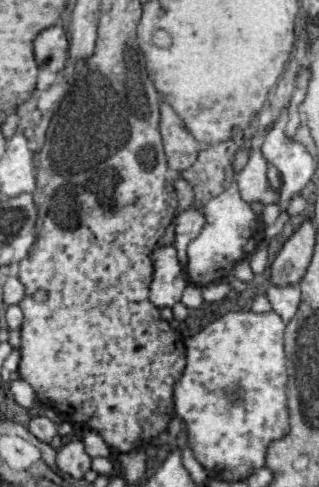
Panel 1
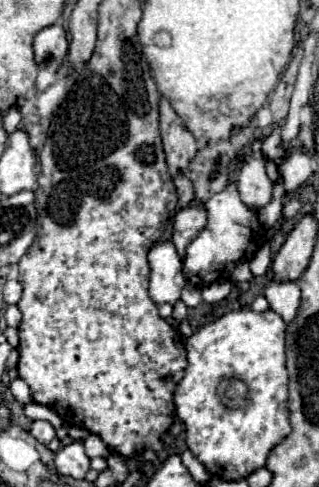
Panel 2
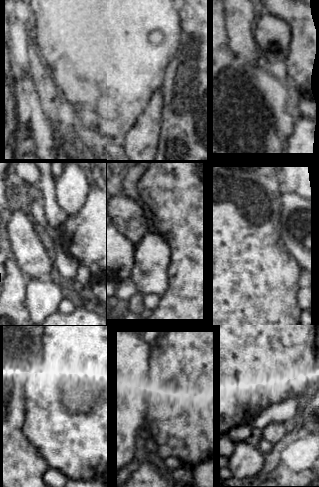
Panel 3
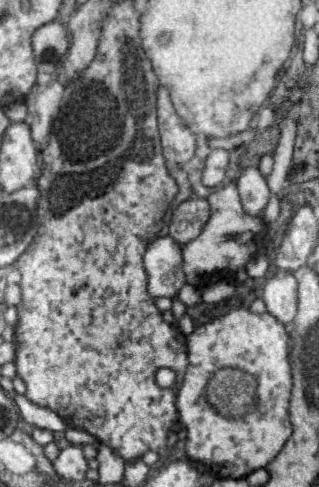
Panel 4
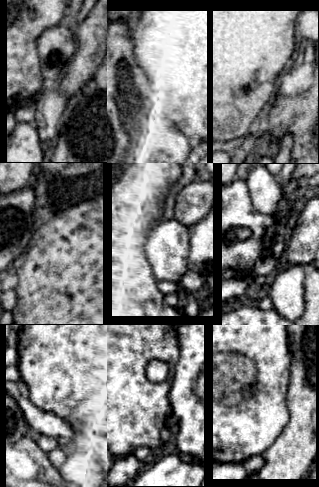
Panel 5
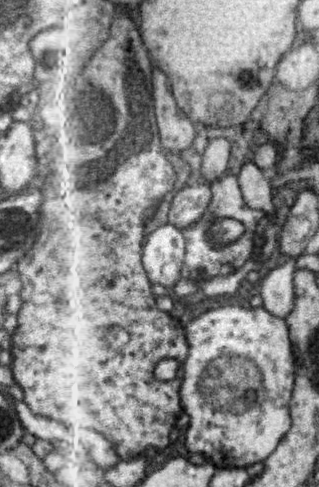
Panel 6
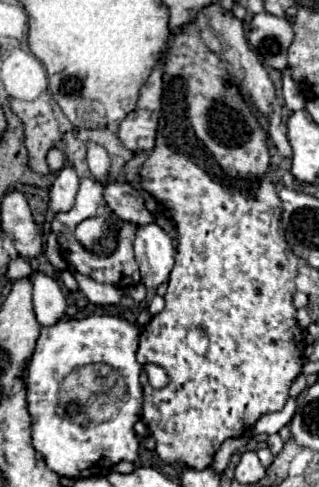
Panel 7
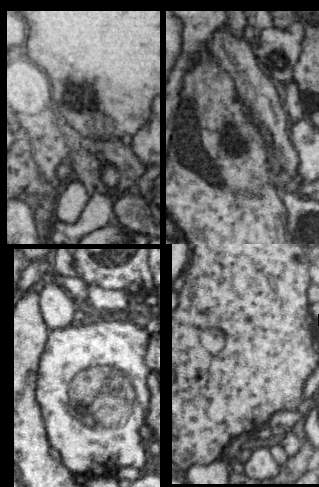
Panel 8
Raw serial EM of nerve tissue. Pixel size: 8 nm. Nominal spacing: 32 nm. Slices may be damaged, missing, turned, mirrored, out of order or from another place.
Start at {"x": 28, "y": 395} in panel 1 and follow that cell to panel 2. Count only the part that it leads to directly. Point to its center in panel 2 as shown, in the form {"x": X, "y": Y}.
{"x": 21, "y": 390}

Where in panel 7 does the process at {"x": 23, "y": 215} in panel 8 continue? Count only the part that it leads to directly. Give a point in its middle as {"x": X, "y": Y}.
{"x": 17, "y": 225}

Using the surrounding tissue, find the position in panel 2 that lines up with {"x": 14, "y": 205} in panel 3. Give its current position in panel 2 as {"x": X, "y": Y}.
{"x": 311, "y": 204}

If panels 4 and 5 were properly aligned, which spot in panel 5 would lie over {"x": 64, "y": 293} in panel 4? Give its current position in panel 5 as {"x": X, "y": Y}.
{"x": 60, "y": 297}

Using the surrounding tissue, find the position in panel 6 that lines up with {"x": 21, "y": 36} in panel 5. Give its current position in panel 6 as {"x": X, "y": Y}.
{"x": 15, "y": 39}

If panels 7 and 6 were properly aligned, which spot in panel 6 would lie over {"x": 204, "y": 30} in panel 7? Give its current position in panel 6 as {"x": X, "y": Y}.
{"x": 108, "y": 28}

